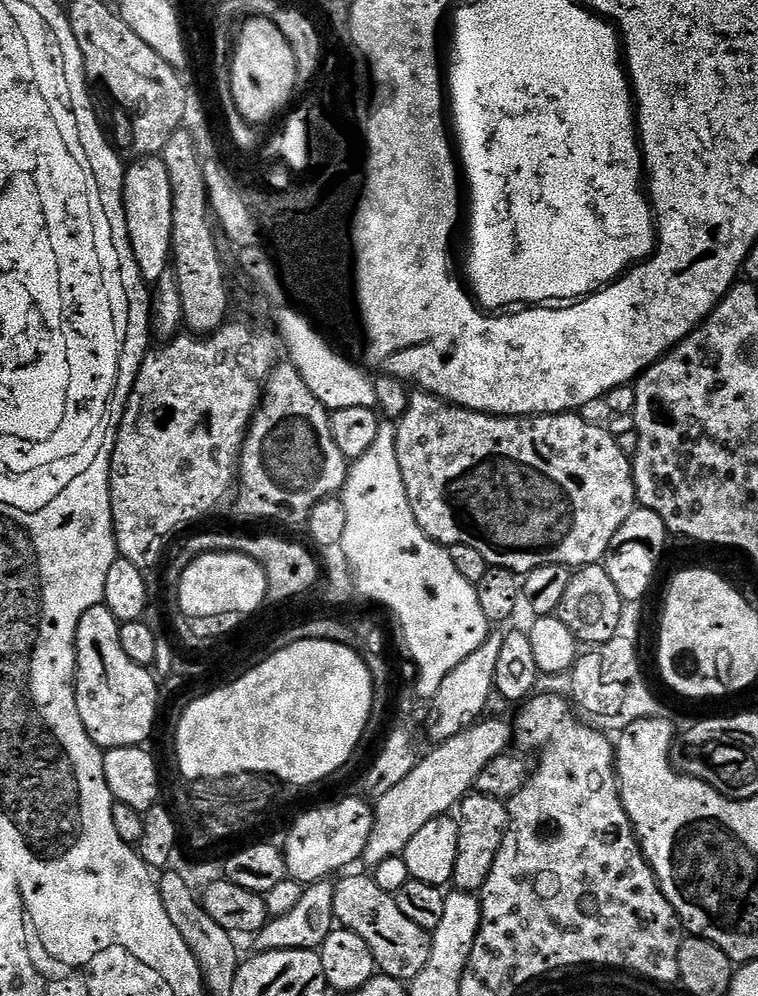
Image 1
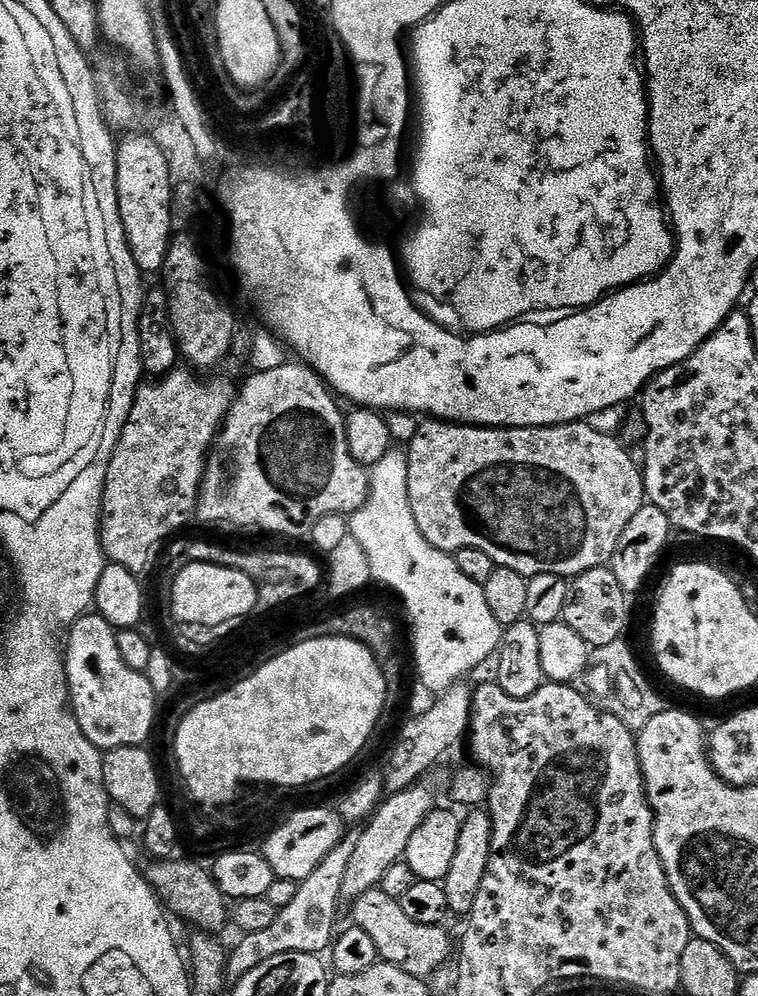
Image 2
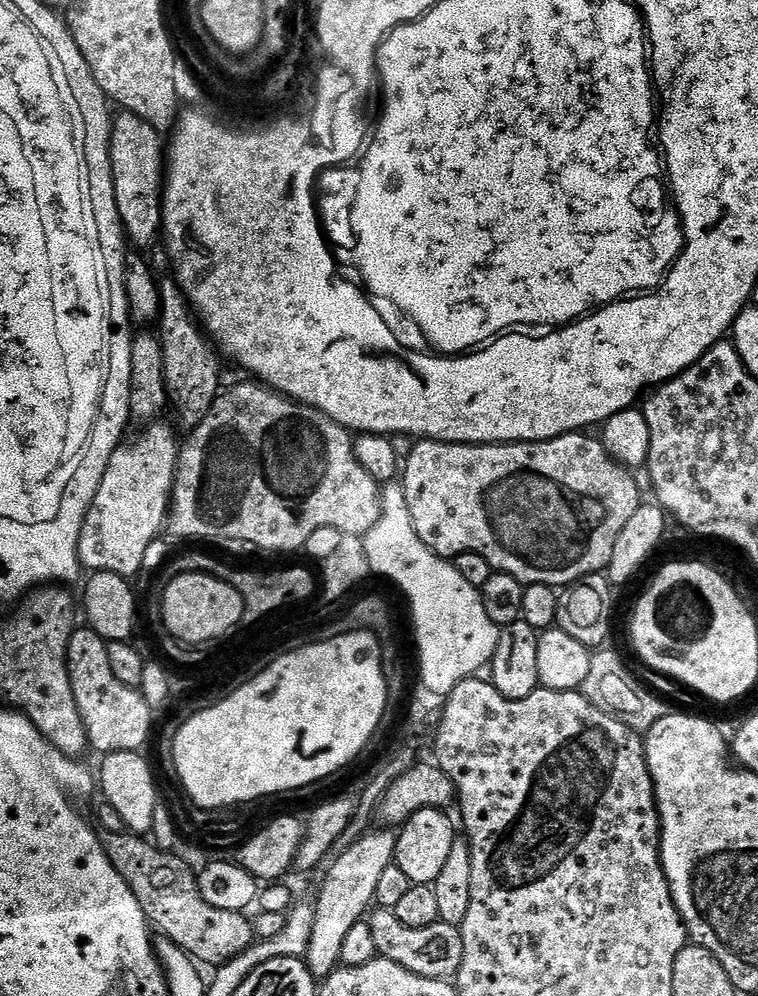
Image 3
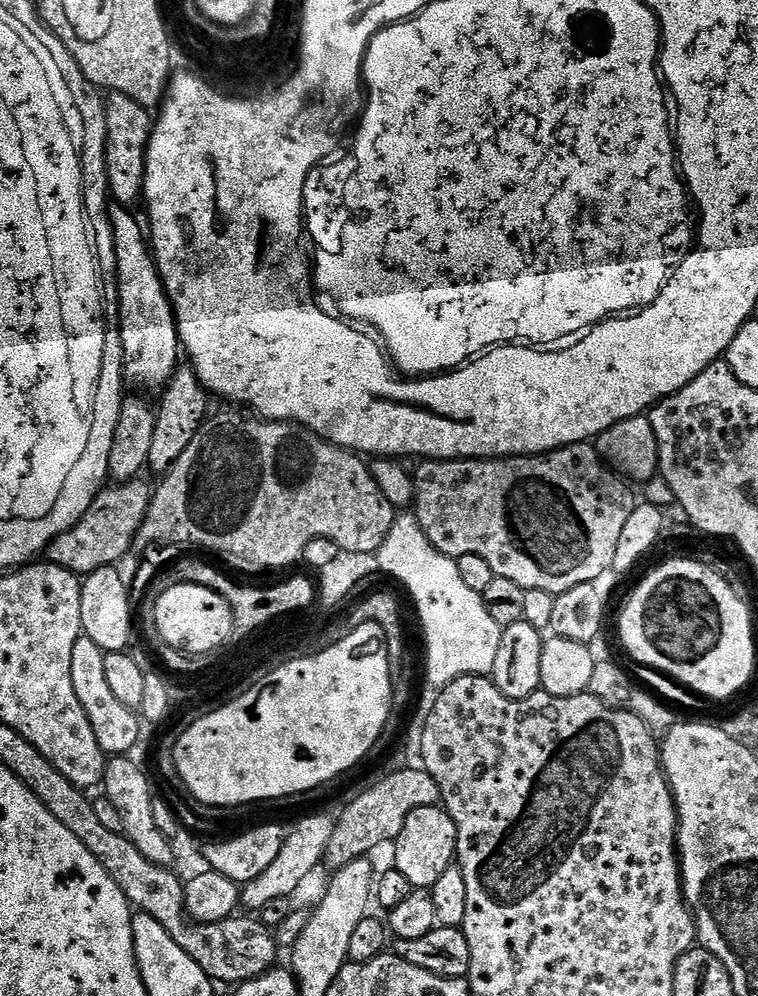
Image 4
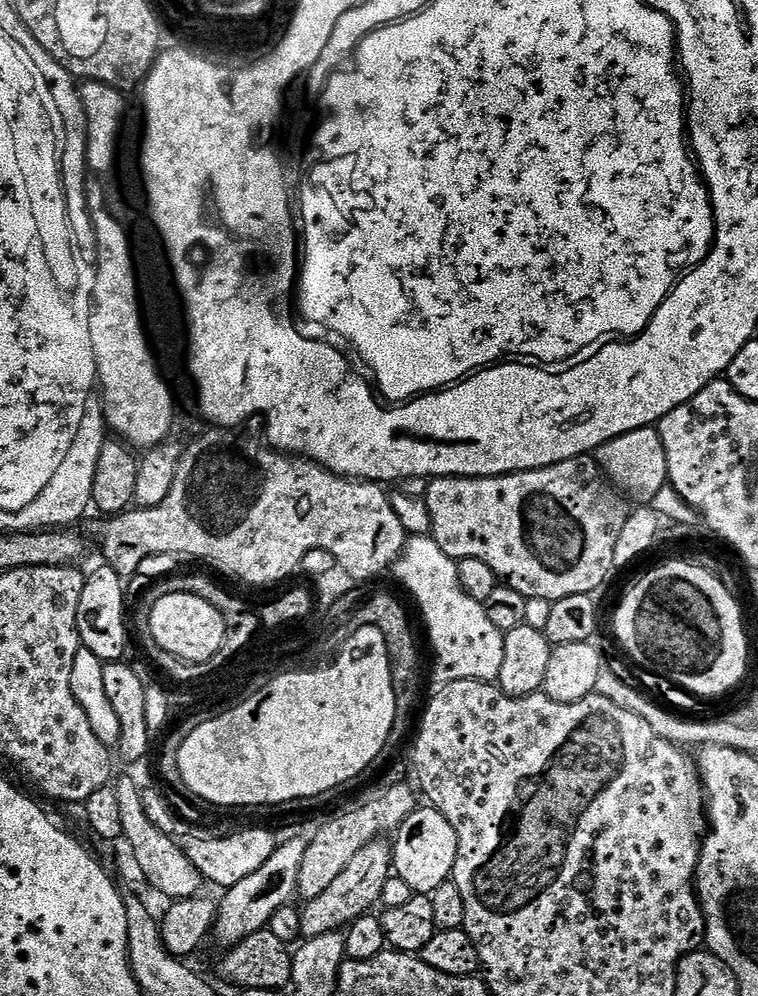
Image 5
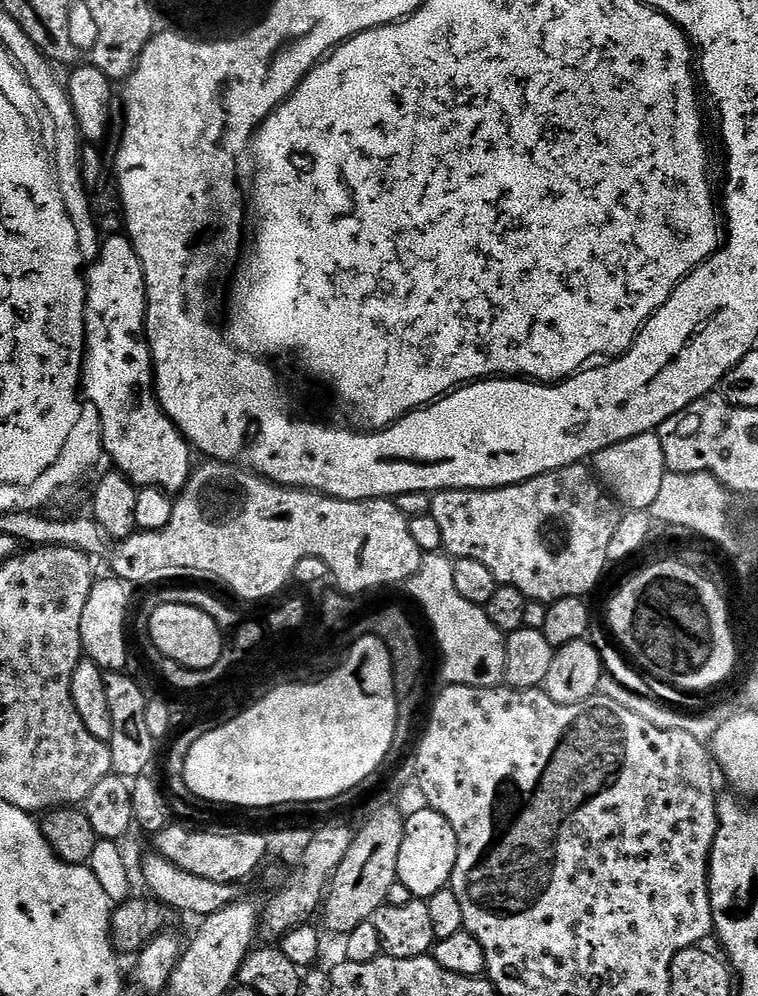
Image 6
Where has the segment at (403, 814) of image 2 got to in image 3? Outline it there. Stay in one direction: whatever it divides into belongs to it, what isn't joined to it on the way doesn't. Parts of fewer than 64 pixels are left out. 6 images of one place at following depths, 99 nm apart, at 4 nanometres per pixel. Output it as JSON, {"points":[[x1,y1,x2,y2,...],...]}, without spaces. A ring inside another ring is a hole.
{"points":[[392,830,384,831,388,832,369,831,350,847,343,849,336,861,333,859,327,865,328,877,320,888,320,897,314,900,314,934,310,934,306,957,309,970,317,978,326,978,336,971,340,964,342,942,346,942,350,930,354,930,354,926,369,915,376,899,378,881,382,879,386,866,395,861,397,833]]}

